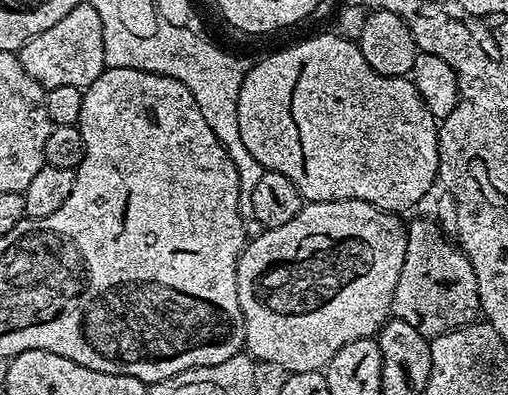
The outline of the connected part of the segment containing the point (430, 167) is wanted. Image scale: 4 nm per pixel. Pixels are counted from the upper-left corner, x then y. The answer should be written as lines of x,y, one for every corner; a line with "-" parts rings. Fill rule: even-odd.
333,31
322,33
319,37
310,37
307,41
298,41
279,53
270,53
263,61
251,64
246,71
246,78
240,87
238,100
238,122
240,123
240,139
244,139
244,147
262,165
263,170
280,175
288,175
292,183
301,191
307,202
311,201
363,201
372,203
377,209
389,213
405,214
405,209
418,205
426,197
426,192
438,181
438,131
439,122
435,121
432,111
424,107
424,99
420,99
420,91
416,91
413,80
406,77
389,77
380,75
372,67
368,67
368,59
353,41
338,36

